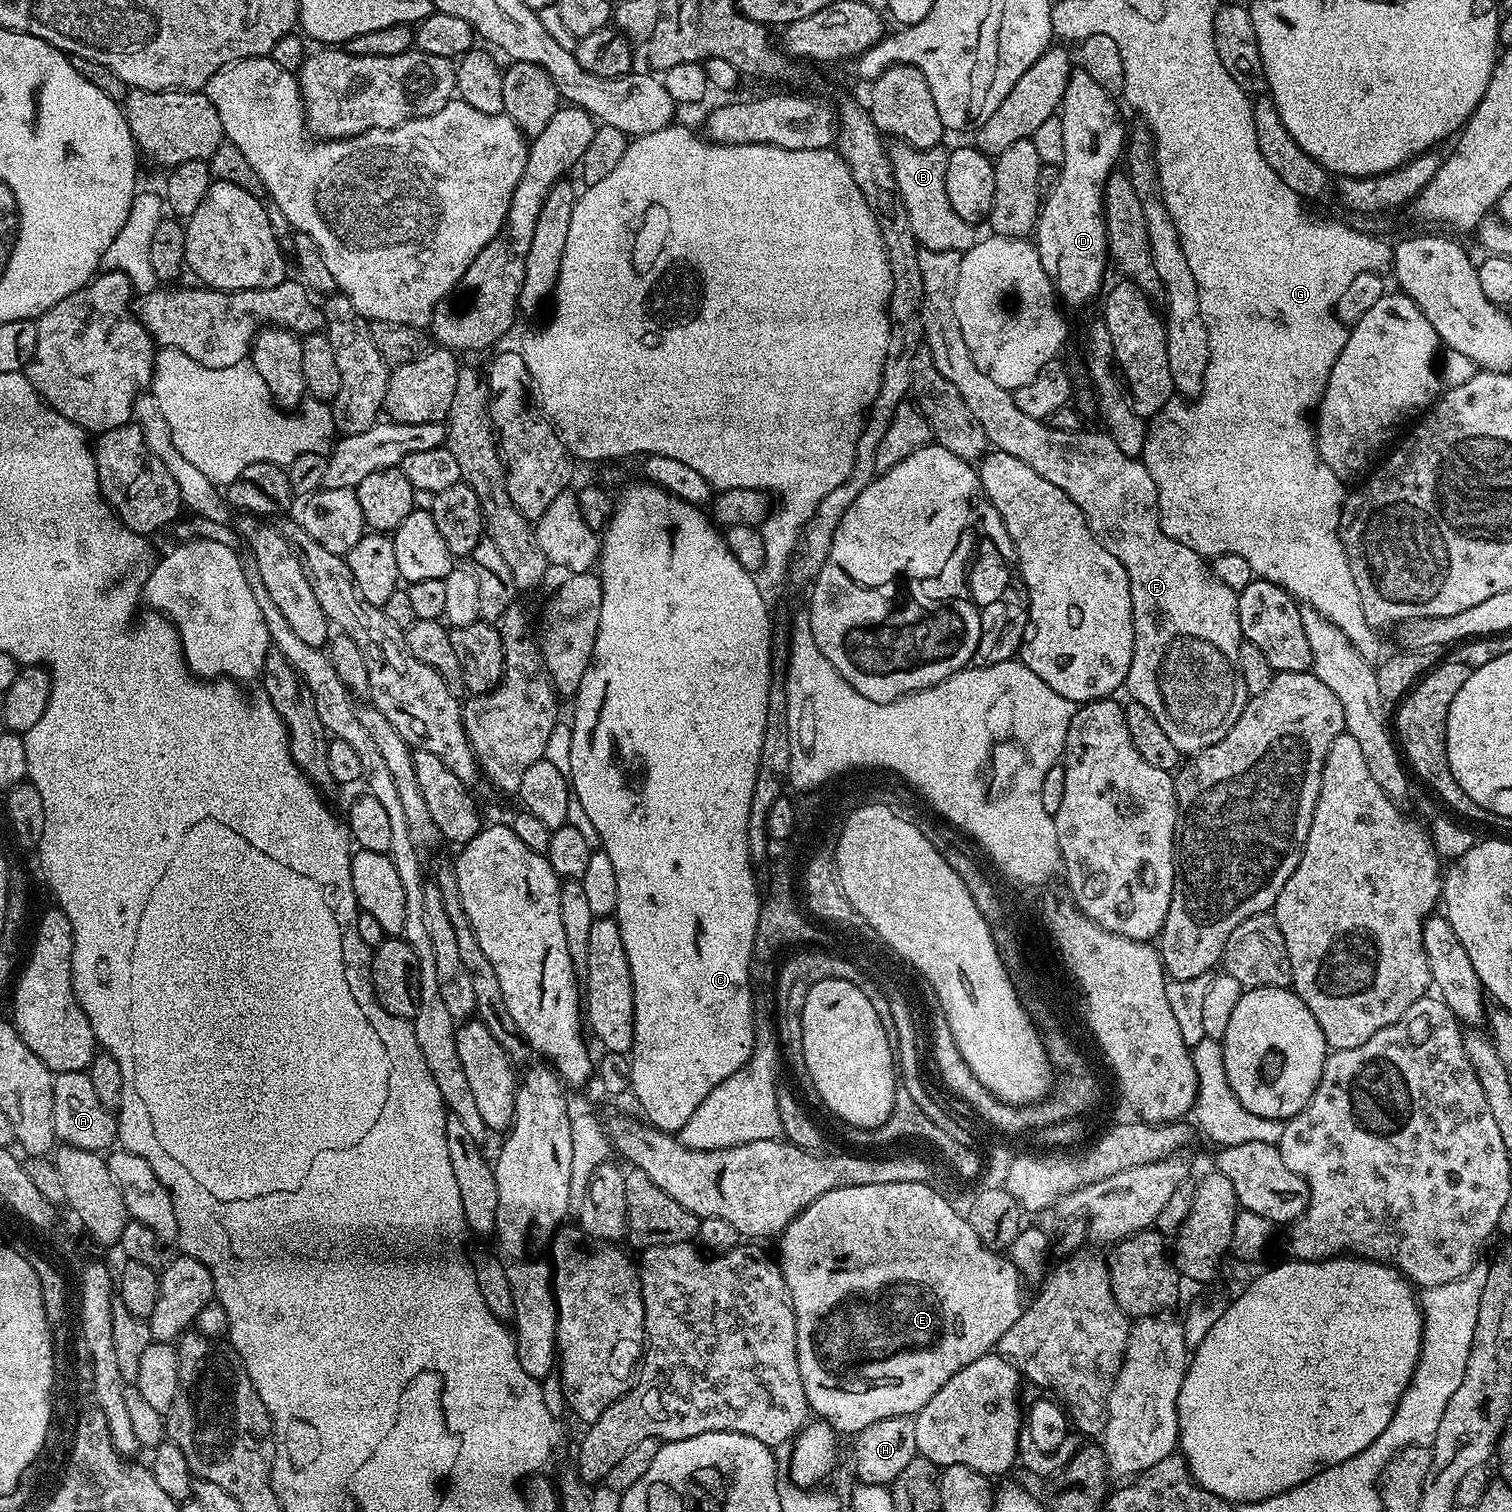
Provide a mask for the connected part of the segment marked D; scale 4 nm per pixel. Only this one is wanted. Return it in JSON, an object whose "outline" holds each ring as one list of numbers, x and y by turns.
{"outline":[[1076,68,1068,76,1063,102,1058,109,1065,151,1063,161,1059,165,1061,177,1058,178,1058,184,1043,197,1040,216,1036,219,1034,240,1040,250,1040,261,1044,263,1054,281,1057,297,1065,305,1084,304,1096,295,1099,297,1105,287,1104,267,1109,267,1110,257,1104,221,1104,187,1109,176,1117,171,1119,164,1116,163,1119,160,1121,163,1126,152,1124,124,1120,121,1120,112,1113,100,1113,95,1103,90,1094,78,1090,78,1090,74,1082,68]]}

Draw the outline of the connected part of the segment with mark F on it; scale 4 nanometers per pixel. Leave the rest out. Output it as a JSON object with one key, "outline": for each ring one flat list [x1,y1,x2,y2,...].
{"outline":[[921,251,920,254,920,269,922,270,922,314,920,315,920,321,924,323,923,343,926,345,926,348,932,351,930,362,940,371,942,378,947,378,957,388,958,394,962,394,962,402,966,402,966,406,970,406,970,414,974,414,974,418,978,418,978,423,982,425,982,430,986,430,989,445,995,451,1005,452,1022,462,1026,462,1026,466,1030,466,1030,470,1042,474,1042,478,1046,478,1046,482,1054,482,1054,486,1058,486,1058,490,1065,492,1079,506,1082,514,1087,518,1089,526,1092,527,1093,534,1102,542,1102,546,1106,546,1106,550,1110,550,1110,554,1114,554,1114,558,1118,558,1122,562,1122,566,1130,578,1132,625,1134,626,1134,650,1132,651,1132,661,1130,662,1130,670,1128,671,1128,679,1126,681,1126,692,1132,695,1129,697,1135,703,1146,706,1146,710,1150,710,1150,714,1154,714,1154,718,1158,718,1158,726,1162,726,1164,733,1170,737,1170,742,1174,742,1174,746,1181,754,1204,752,1210,746,1222,742,1222,738,1226,738,1226,734,1230,734,1230,730,1234,730,1234,724,1238,722,1238,718,1242,718,1244,708,1250,699,1250,693,1240,669,1242,637,1238,620,1237,589,1226,586,1221,580,1217,580,1212,575,1205,557,1199,556,1194,550,1190,550,1190,546,1182,546,1182,542,1174,542,1174,538,1170,538,1170,534,1166,534,1162,530,1160,525,1160,507,1156,501,1156,483,1150,474,1148,464,1143,459,1122,454,1122,450,1118,450,1118,446,1114,443,1112,437,1103,431,1100,431,1100,433,1083,430,1076,433,1063,433,1052,428,1048,422,1030,418,1030,414,1022,414,1022,410,1018,410,1018,406,1014,406,1014,398,1011,391,998,386,998,382,990,382,990,378,986,378,986,374,982,374,978,370,978,366,962,338,962,330,958,327,958,317,954,315,954,286,958,286,960,258,961,253,959,252]]}

